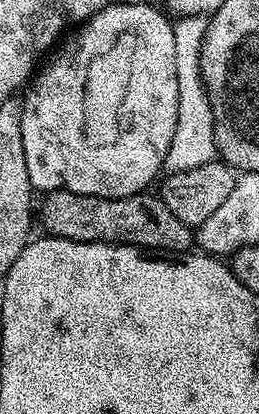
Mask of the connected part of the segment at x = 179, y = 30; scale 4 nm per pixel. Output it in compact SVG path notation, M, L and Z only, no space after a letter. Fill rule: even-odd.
M187 17L173 21L175 35L175 75L179 79L179 111L175 123L175 135L171 135L169 148L170 166L178 173L186 173L200 165L211 163L218 156L213 135L213 108L205 94L201 81L201 38L198 18Z

